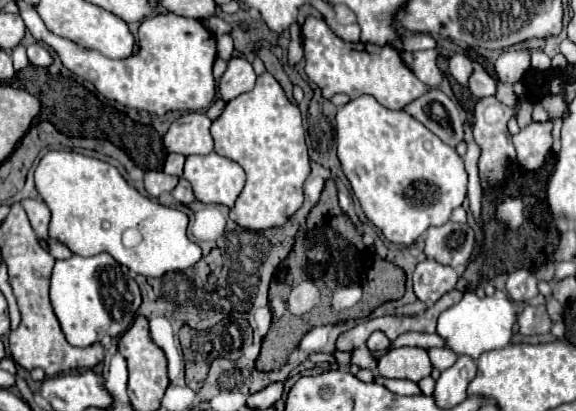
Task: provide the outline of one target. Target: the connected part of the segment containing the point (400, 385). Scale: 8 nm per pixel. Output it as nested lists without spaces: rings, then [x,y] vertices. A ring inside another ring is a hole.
[[[377,375],[377,377],[375,377],[375,383],[385,385],[389,391],[393,391],[393,393],[397,393],[397,395],[419,395],[419,393],[421,393],[419,387],[417,387],[417,383],[405,381],[405,379],[385,379],[385,377]]]

